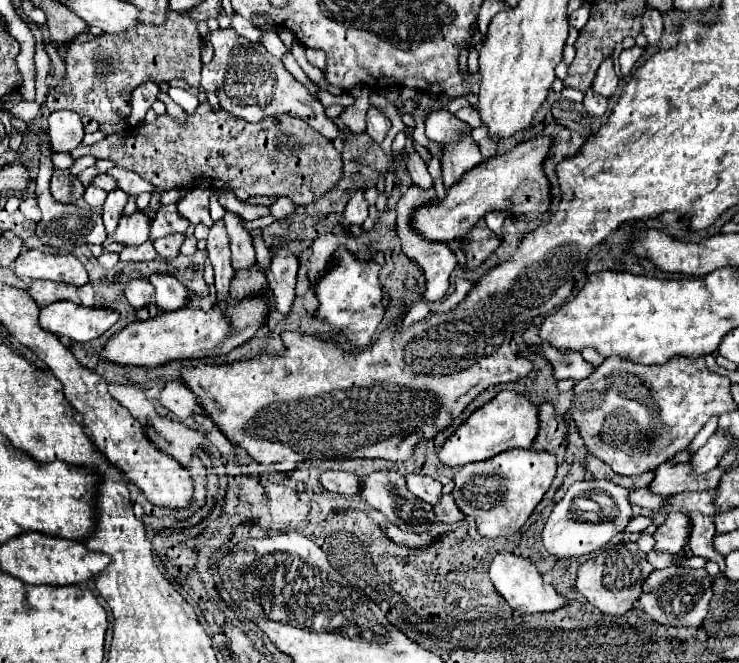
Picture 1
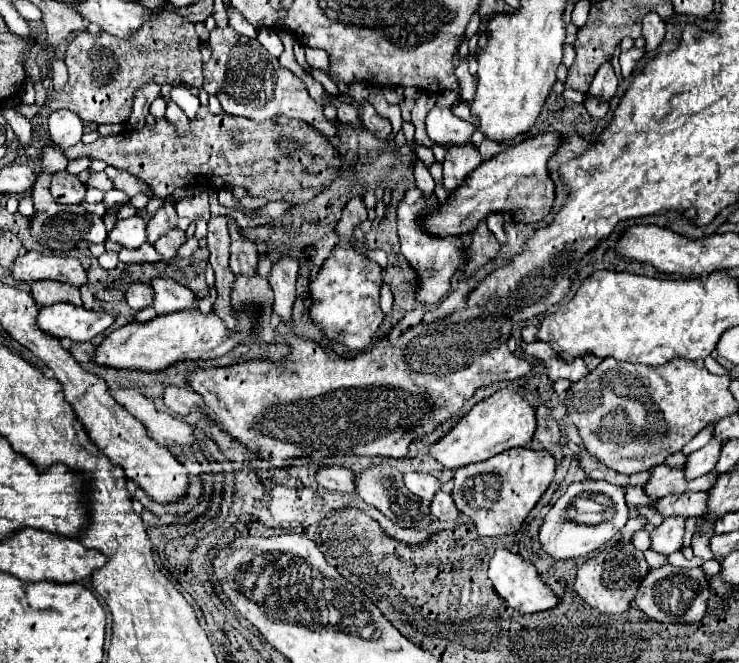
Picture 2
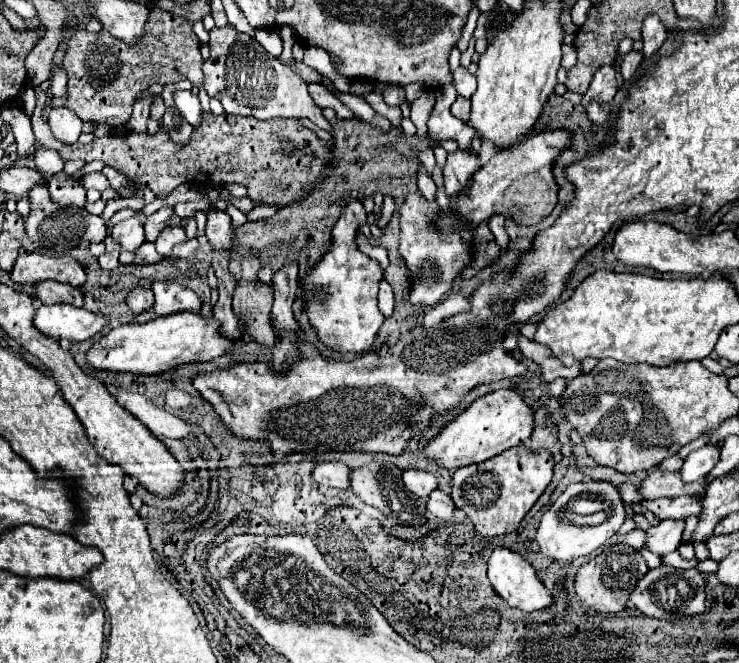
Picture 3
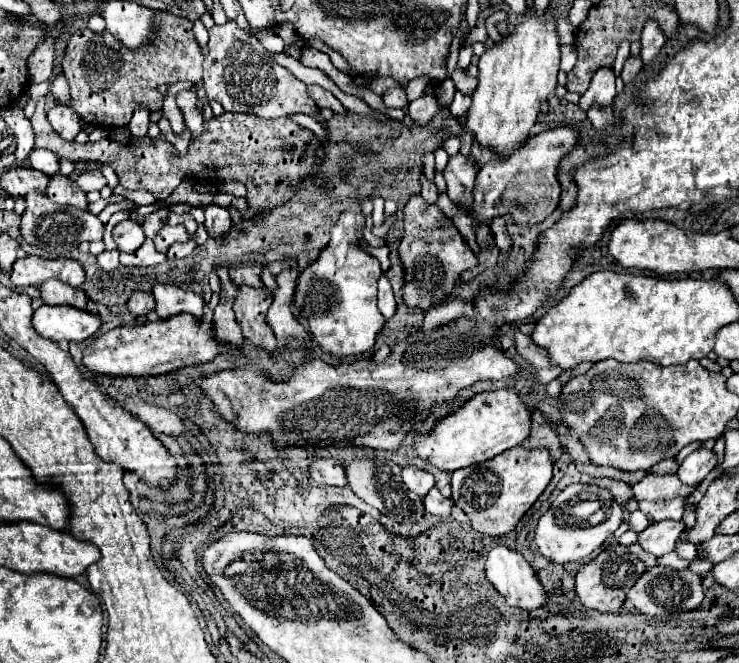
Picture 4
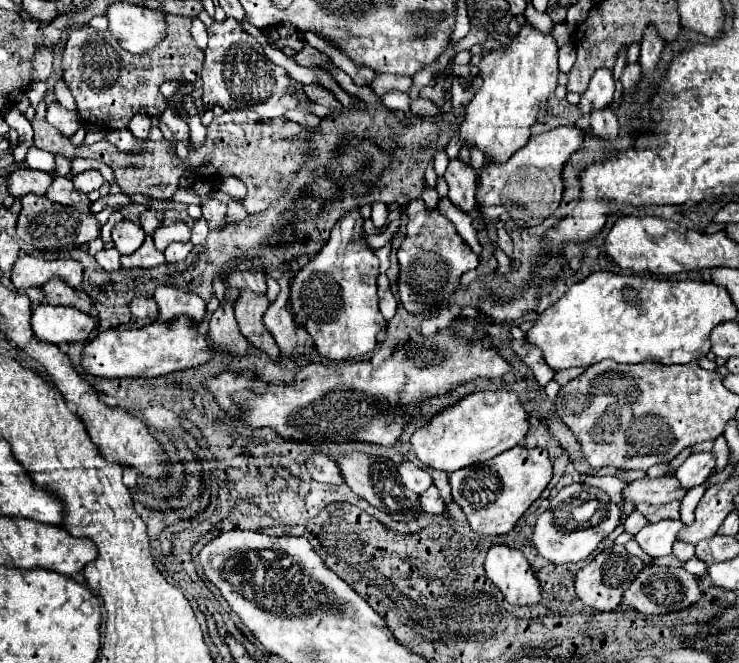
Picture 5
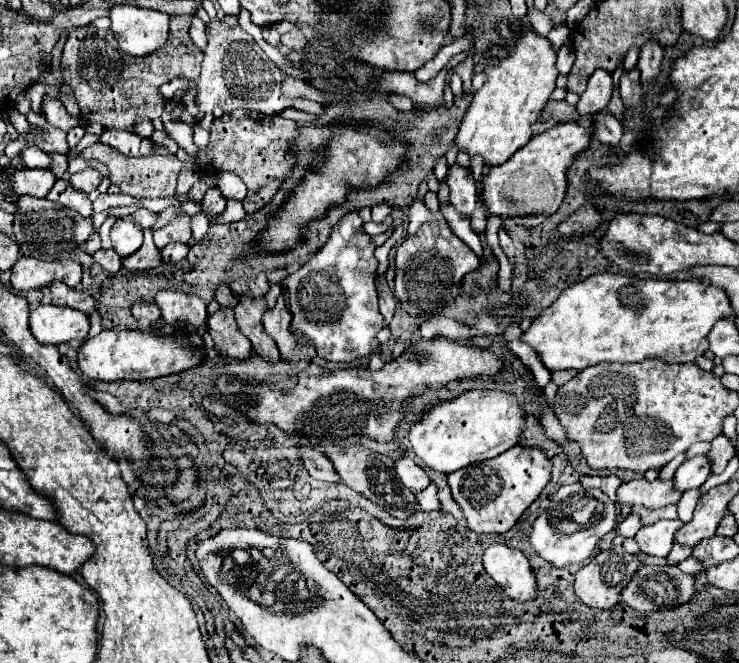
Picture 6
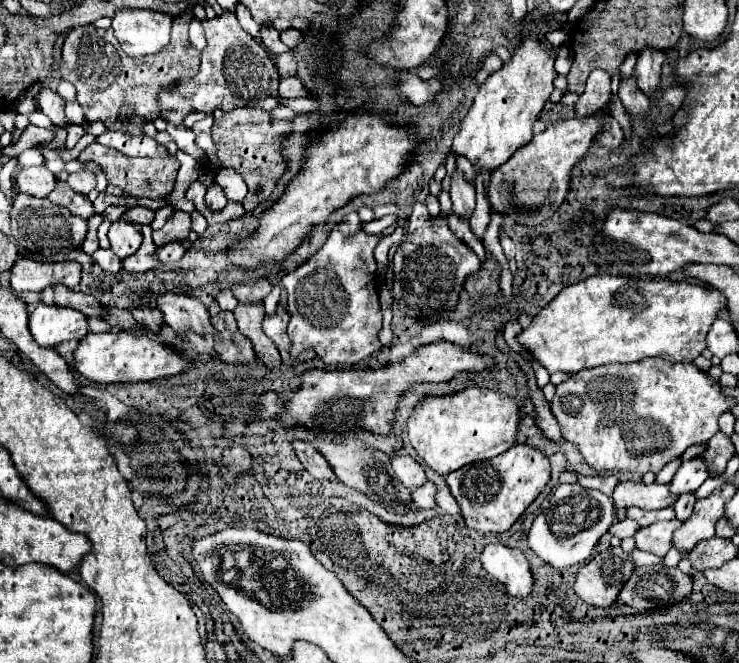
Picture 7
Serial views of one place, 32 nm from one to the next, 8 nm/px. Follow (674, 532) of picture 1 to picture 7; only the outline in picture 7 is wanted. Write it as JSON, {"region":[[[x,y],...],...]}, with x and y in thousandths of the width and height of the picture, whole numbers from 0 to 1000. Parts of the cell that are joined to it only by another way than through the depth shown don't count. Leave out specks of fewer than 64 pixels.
{"region":[[[901,784],[901,787],[885,787],[882,793],[866,796],[858,805],[858,814],[866,830],[882,833],[888,839],[901,839],[901,833],[909,827],[909,805],[915,796],[920,796],[920,784]]]}

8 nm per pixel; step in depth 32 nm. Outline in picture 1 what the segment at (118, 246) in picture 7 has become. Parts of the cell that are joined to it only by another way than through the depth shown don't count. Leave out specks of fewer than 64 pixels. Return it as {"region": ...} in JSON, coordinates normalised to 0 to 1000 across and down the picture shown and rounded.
{"region":[[[187,317],[179,323],[171,323],[162,329],[162,338],[152,356],[146,356],[138,368],[141,376],[153,365],[165,365],[171,371],[184,371],[195,368],[203,356],[203,320],[200,317]]]}

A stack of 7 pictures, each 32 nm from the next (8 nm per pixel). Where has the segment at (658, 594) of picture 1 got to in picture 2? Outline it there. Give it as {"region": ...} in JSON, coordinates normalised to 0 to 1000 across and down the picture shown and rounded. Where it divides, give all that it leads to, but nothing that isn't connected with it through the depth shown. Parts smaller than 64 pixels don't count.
{"region":[[[896,854],[882,860],[871,881],[866,881],[866,899],[861,899],[858,911],[880,935],[904,938],[904,941],[939,941],[947,938],[955,926],[955,908],[961,902],[961,881],[958,869],[950,857],[915,857],[915,854]]]}

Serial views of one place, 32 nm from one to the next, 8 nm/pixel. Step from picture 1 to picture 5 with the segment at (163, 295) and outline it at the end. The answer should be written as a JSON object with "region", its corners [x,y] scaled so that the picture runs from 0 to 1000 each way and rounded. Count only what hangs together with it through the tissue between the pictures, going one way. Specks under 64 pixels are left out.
{"region":[[[214,431],[208,440],[214,459],[214,483],[225,486],[241,477],[257,477],[263,489],[271,489],[279,471],[279,456],[260,440],[249,440],[235,431]]]}

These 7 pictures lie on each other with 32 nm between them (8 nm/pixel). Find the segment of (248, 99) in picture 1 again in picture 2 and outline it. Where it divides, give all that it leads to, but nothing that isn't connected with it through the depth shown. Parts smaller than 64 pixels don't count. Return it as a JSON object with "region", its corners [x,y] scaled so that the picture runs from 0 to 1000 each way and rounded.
{"region":[[[311,39],[284,48],[287,87],[276,97],[276,136],[295,145],[300,163],[314,175],[336,181],[363,181],[368,175],[392,175],[417,184],[438,205],[455,205],[455,190],[436,172],[438,160],[419,148],[411,124],[387,106],[376,87],[365,84],[349,60],[322,54]]]}

